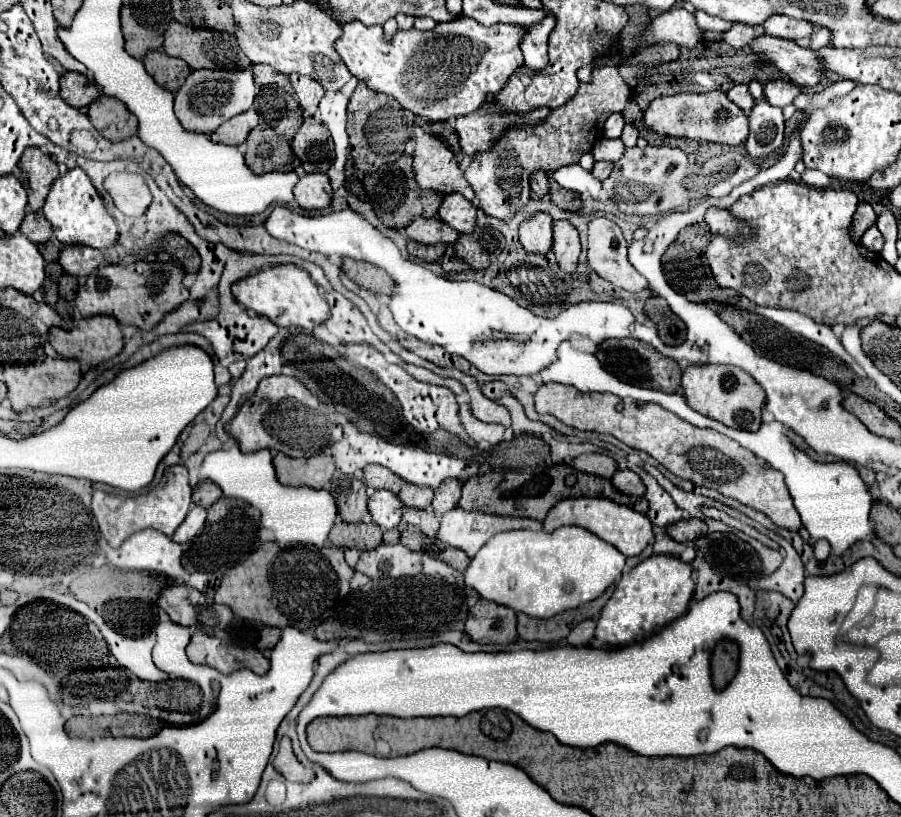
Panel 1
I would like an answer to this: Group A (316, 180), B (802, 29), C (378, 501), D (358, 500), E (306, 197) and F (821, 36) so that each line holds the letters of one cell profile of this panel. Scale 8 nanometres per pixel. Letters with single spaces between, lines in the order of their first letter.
A E
B
C
D
F

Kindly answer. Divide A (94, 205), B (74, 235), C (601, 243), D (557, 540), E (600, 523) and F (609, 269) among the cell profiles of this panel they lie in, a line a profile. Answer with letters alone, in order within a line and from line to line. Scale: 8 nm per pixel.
A B
C F
D
E

